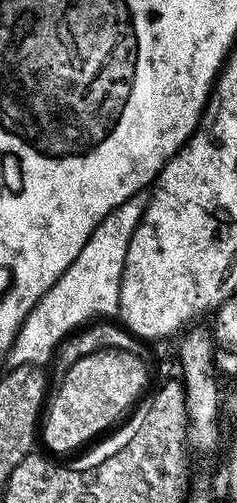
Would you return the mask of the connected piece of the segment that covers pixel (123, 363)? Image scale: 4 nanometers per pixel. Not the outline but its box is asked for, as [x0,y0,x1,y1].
[41,350,148,454]

